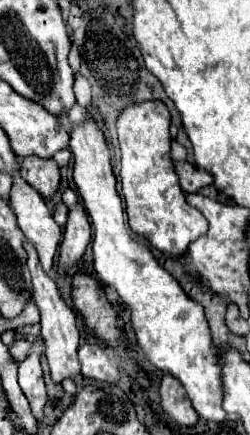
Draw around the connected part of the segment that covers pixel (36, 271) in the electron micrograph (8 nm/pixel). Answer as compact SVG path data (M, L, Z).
M24 242L24 248L28 252L28 268L30 268L32 286L34 286L34 302L42 314L40 324L42 324L42 334L44 334L44 342L46 342L46 356L48 356L48 364L50 364L50 374L52 374L54 384L62 384L62 380L76 378L80 374L80 362L78 362L78 354L76 354L80 332L76 328L76 314L62 300L56 282L46 272L42 272L42 266L36 258L36 250L32 250L32 246L28 246L28 242Z

